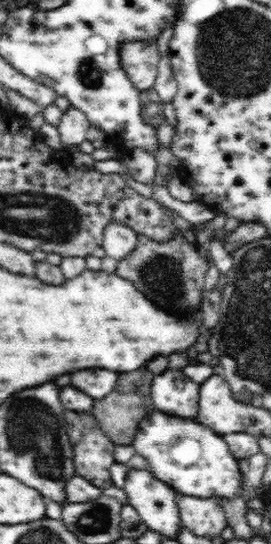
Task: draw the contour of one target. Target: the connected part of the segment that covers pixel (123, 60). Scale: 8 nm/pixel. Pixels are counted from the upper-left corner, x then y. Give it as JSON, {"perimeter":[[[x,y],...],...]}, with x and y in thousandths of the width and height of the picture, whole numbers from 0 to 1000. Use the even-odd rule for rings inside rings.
{"perimeter":[[[465,75],[443,83],[443,118],[483,151],[531,167],[572,154],[583,136],[583,90],[568,79]]]}

